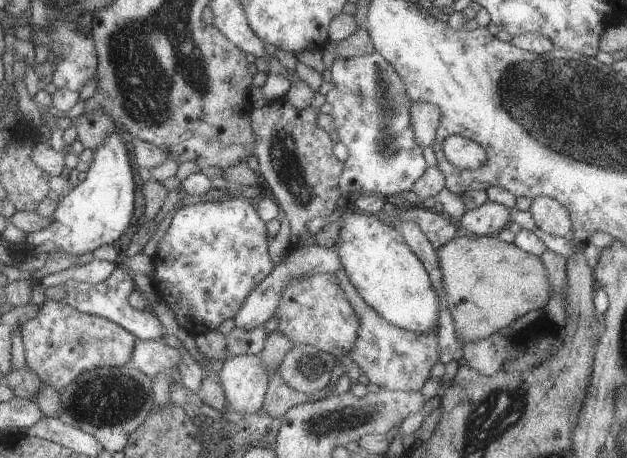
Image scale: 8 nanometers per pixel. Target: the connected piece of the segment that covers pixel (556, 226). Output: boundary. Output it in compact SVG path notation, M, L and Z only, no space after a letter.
M537 196L533 198L529 211L542 231L565 239L572 238L573 226L570 213L555 198Z

